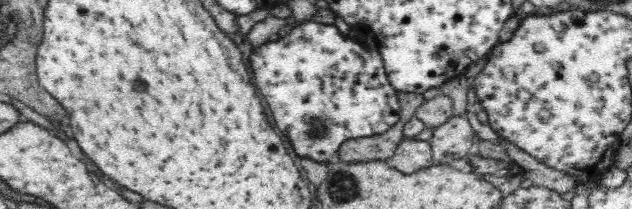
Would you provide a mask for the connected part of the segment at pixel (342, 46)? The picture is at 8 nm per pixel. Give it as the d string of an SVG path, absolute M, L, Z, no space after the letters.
M305 21L278 41L254 47L249 61L255 88L266 100L272 118L300 157L326 162L348 139L384 134L401 118L398 93L388 80L381 54L373 46L361 46L354 34L344 36L334 24Z

